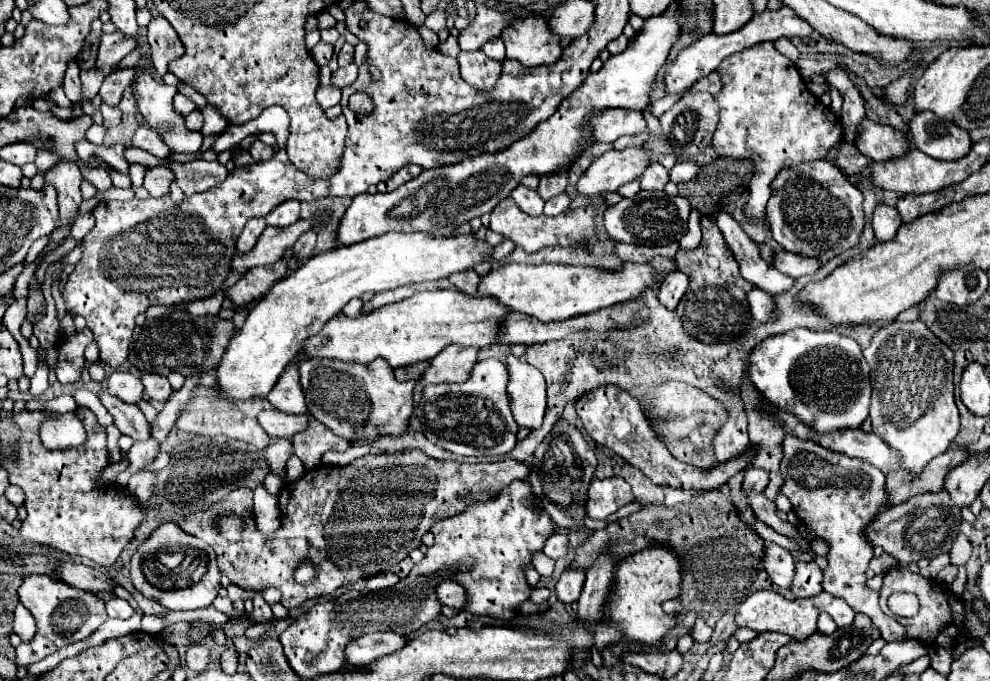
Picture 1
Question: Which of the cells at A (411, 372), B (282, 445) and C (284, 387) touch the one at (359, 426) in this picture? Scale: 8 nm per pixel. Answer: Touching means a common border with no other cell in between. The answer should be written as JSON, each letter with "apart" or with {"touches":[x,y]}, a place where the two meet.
{"A":{"touches":[400,380]},"B":"apart","C":{"touches":[301,389]}}

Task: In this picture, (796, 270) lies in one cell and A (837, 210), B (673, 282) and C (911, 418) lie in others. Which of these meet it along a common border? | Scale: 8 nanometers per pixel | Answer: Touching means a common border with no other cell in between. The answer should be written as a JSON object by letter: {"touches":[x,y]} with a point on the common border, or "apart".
{"A":{"touches":[803,255]},"B":"apart","C":"apart"}

